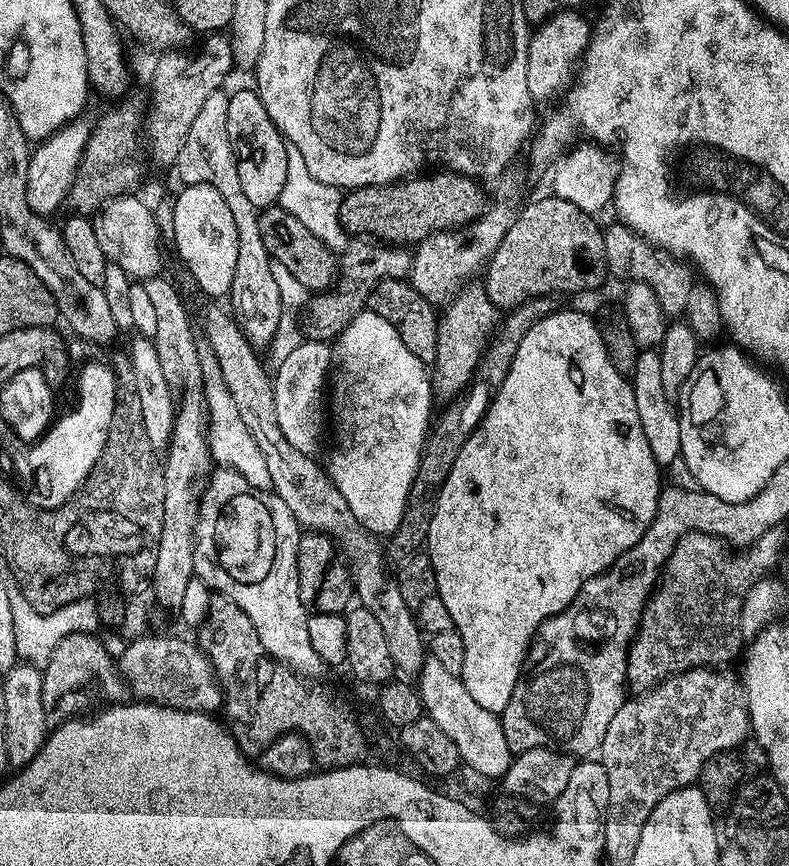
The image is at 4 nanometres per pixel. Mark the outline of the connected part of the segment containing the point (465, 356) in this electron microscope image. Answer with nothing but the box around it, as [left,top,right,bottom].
[431,287,494,402]

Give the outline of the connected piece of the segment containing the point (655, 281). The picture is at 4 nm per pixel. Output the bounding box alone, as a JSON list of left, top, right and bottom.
[603,223,694,317]

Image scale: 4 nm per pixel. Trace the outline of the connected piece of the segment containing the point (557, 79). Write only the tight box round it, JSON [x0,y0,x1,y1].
[526,10,593,101]

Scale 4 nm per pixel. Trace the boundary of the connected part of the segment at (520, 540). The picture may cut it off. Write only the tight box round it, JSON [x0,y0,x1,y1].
[426,310,662,714]

